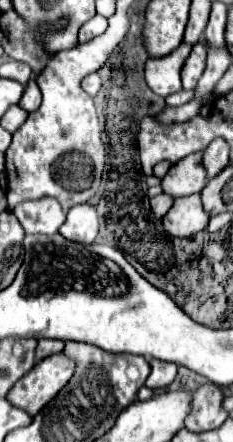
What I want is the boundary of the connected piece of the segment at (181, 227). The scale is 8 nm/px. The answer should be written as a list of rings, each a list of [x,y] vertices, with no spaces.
[[[199,194],[175,198],[171,210],[163,216],[163,228],[171,236],[189,238],[197,232],[205,230],[209,224],[209,216],[203,212]]]

